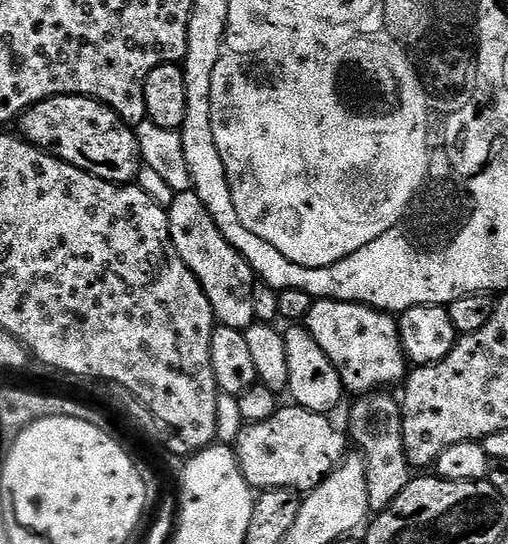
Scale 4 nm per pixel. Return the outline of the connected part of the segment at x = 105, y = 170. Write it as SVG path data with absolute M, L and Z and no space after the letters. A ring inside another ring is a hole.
M60 94L57 98L48 98L39 104L29 107L19 119L20 137L25 141L45 150L48 154L54 154L63 159L67 164L79 168L96 178L102 178L108 182L129 184L136 179L143 169L140 148L137 146L137 135L134 127L129 126L109 106L95 98L79 94Z

